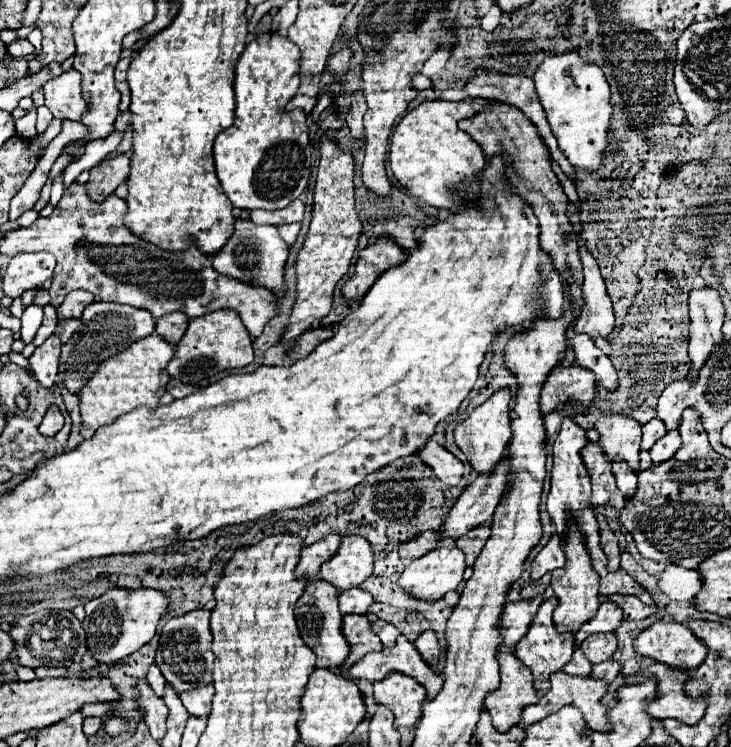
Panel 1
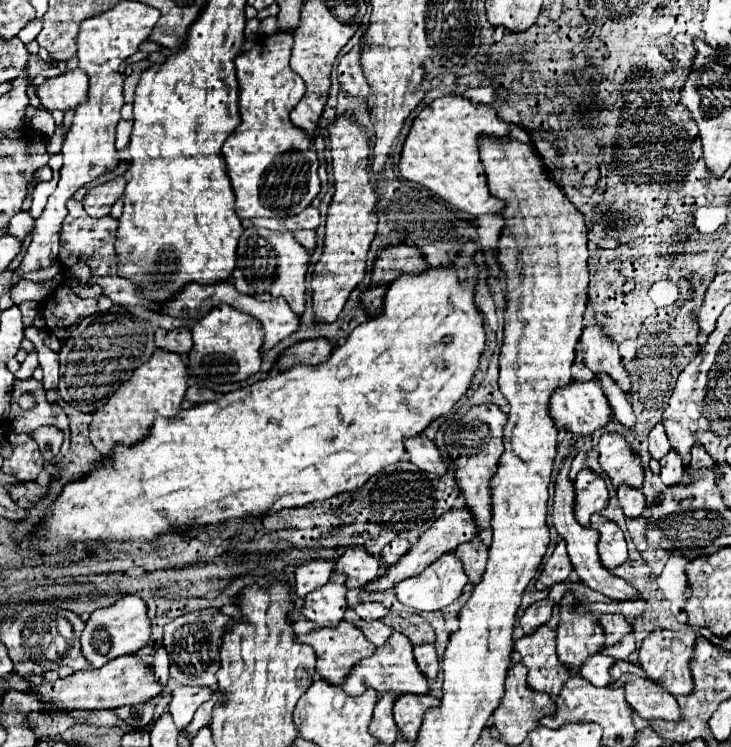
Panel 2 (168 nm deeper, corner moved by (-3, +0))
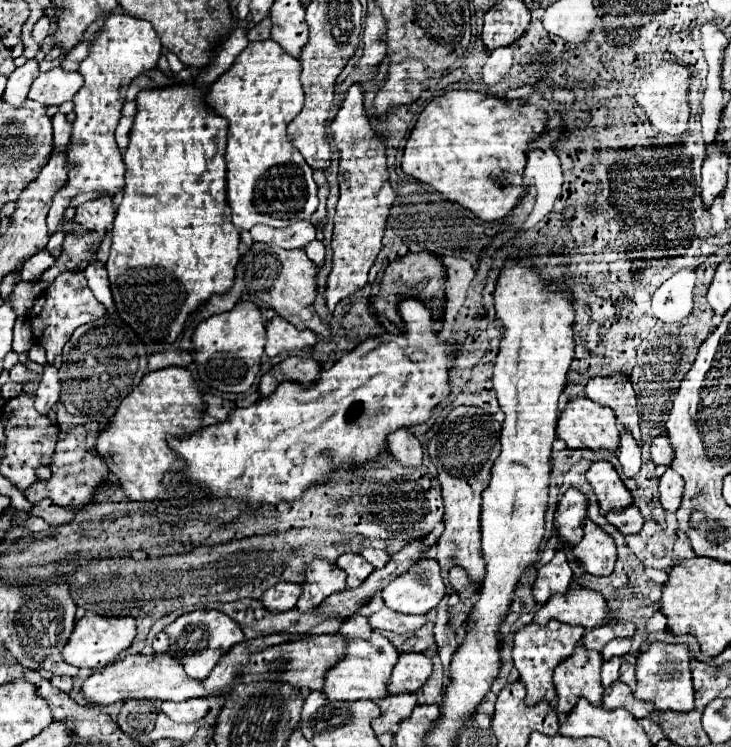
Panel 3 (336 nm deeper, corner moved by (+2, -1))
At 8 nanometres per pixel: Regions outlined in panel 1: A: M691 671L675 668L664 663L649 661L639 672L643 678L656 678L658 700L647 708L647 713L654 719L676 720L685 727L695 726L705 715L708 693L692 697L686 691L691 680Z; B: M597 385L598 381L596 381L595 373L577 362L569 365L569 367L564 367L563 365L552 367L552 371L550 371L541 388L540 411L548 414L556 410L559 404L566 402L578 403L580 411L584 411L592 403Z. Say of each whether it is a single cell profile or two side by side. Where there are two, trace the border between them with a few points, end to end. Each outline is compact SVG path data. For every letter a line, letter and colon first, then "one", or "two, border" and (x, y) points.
A: one
B: one

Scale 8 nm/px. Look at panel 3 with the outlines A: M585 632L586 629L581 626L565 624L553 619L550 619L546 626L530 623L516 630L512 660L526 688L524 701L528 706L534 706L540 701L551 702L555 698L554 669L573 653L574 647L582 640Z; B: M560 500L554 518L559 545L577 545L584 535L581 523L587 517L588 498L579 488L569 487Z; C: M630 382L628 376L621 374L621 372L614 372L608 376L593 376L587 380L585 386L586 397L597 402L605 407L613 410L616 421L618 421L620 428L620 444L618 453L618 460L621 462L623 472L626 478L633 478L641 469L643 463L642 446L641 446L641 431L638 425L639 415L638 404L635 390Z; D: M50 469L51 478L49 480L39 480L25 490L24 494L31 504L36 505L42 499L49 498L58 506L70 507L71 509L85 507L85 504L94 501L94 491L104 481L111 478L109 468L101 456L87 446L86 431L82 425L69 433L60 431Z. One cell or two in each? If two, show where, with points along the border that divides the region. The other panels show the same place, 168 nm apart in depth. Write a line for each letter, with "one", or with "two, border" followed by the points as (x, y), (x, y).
A: one
B: one
C: two, border (621, 427), (623, 426), (640, 445)
D: one

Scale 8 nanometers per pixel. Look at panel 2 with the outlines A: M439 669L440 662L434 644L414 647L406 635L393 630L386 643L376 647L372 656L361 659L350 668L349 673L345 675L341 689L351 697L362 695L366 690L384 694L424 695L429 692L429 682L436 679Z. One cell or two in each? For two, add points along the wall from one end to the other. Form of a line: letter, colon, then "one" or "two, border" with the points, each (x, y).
A: two, border (413, 646), (414, 662), (429, 681)

